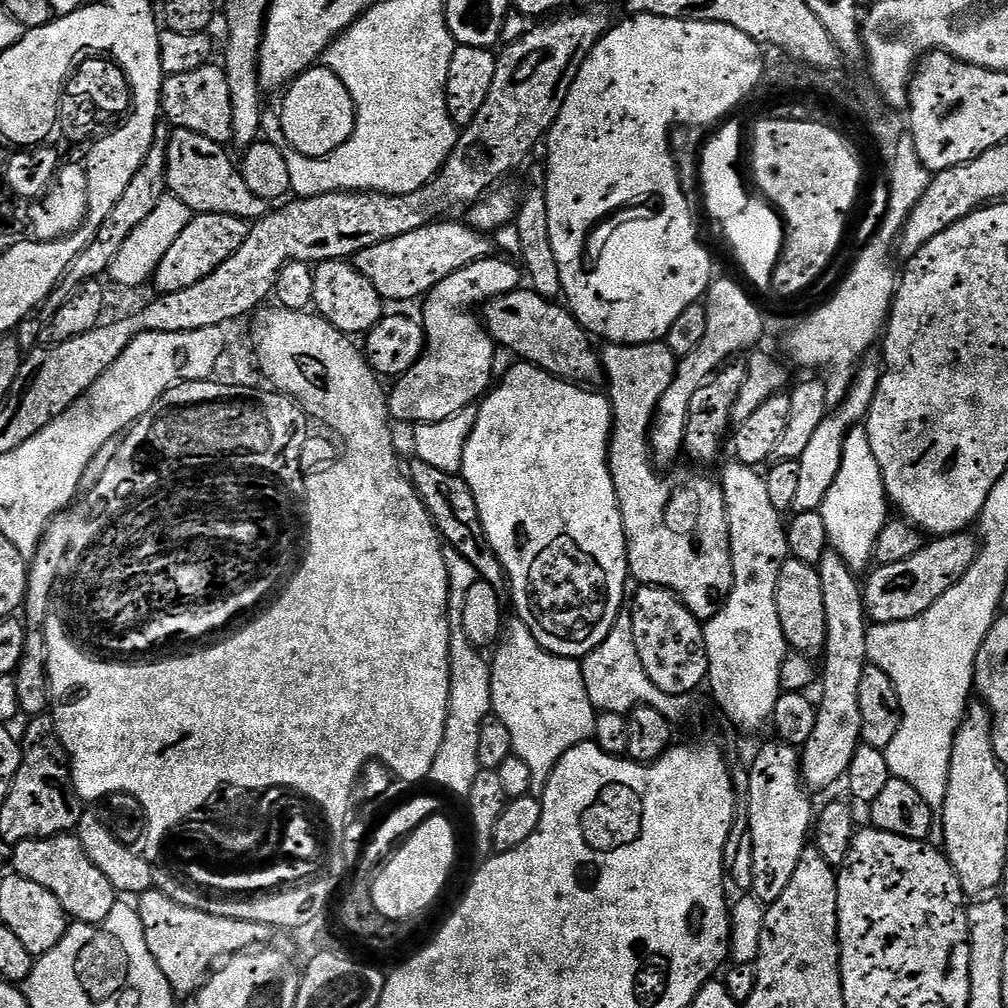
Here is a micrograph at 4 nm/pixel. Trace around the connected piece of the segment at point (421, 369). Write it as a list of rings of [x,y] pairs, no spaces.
[[[496,259],[479,260],[462,270],[454,270],[450,278],[442,278],[442,282],[438,282],[438,286],[434,286],[434,290],[428,293],[423,301],[423,304],[425,303],[424,316],[422,315],[426,341],[424,352],[420,355],[420,361],[409,372],[399,377],[393,383],[396,385],[393,386],[392,392],[390,388],[387,393],[388,410],[392,413],[393,421],[400,423],[401,420],[409,426],[437,424],[451,416],[460,415],[462,410],[473,407],[493,387],[497,345],[488,335],[481,317],[477,313],[475,316],[474,313],[467,312],[467,308],[472,308],[475,304],[487,305],[497,296],[505,296],[508,292],[515,292],[521,287],[521,269],[517,265],[516,269],[508,260]]]

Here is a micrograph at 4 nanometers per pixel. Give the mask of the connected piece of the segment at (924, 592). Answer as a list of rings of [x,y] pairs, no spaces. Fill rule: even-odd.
[[[942,536],[925,543],[914,554],[914,558],[906,558],[906,562],[873,567],[867,573],[866,583],[863,585],[864,606],[869,621],[872,624],[906,622],[930,610],[930,606],[934,606],[938,598],[942,598],[946,590],[950,590],[950,586],[957,584],[970,570],[970,566],[974,566],[976,555],[980,553],[980,544],[977,537],[973,536]]]

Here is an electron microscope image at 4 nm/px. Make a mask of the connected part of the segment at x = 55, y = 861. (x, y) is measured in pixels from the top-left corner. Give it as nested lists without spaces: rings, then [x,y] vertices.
[[[61,834],[44,836],[41,840],[24,840],[11,849],[11,871],[22,878],[30,878],[30,882],[38,882],[38,886],[46,886],[58,902],[62,902],[64,911],[73,921],[82,924],[100,924],[114,910],[118,903],[116,888],[94,866],[94,862],[86,854],[79,835]]]

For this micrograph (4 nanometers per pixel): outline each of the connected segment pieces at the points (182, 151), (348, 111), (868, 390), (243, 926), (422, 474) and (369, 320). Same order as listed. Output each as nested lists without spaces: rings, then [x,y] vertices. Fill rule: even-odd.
[[[177,128],[168,138],[166,174],[168,192],[176,196],[193,214],[222,214],[238,216],[255,222],[270,211],[269,201],[258,198],[246,186],[237,161],[228,157],[229,149],[194,130]]]
[[[323,66],[310,67],[287,85],[284,94],[280,128],[288,139],[287,147],[291,151],[310,158],[322,158],[338,150],[338,146],[352,137],[356,125],[356,103],[334,70]]]
[[[869,354],[864,357],[862,363],[855,369],[856,377],[840,404],[840,409],[829,411],[824,417],[822,426],[818,426],[817,433],[810,440],[810,446],[806,446],[799,458],[802,475],[798,482],[798,498],[796,499],[796,512],[815,512],[826,498],[830,486],[834,486],[834,478],[838,478],[838,470],[842,466],[842,452],[848,433],[857,427],[867,417],[872,403],[876,398],[876,391],[880,385],[882,364],[875,355]]]
[[[159,890],[145,892],[139,897],[138,911],[150,954],[154,954],[162,974],[166,974],[173,989],[184,998],[199,992],[221,958],[267,945],[271,941],[268,939],[274,936],[274,930],[262,922],[246,922],[242,918],[220,918],[218,914],[206,914],[202,910],[179,904]]]
[[[416,458],[413,459],[412,472],[410,468],[410,479],[416,485],[416,492],[424,500],[424,505],[428,507],[428,512],[440,532],[443,543],[451,551],[462,554],[462,558],[471,560],[479,579],[490,582],[495,588],[503,589],[508,584],[508,574],[494,546],[490,546],[486,538],[486,530],[482,526],[482,518],[478,512],[478,502],[463,475],[438,470],[438,466],[430,466]]]
[[[321,260],[314,268],[314,308],[339,332],[367,334],[386,315],[386,301],[379,290],[348,260]]]

